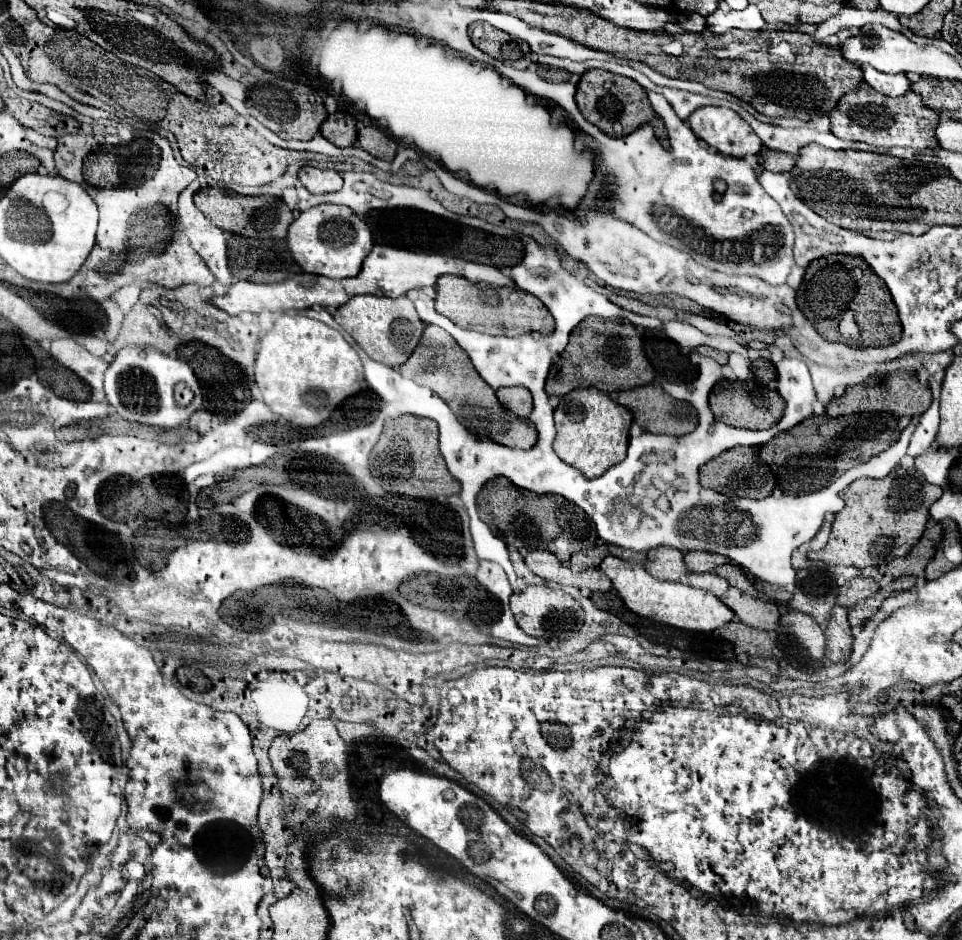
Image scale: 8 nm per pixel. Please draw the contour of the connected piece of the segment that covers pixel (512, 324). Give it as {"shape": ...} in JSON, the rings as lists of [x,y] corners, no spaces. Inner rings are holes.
{"shape":[[[441,275],[437,279],[435,309],[449,317],[461,329],[473,329],[491,335],[515,337],[529,331],[551,333],[555,327],[551,313],[535,295],[529,295],[527,291],[519,289],[519,303],[511,303],[511,299],[499,299],[499,303],[491,303],[491,299],[487,299],[487,283],[471,283],[465,277],[455,275]]]}

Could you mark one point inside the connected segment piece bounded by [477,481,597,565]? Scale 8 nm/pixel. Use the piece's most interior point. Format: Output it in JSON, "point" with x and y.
{"point":[526,520]}

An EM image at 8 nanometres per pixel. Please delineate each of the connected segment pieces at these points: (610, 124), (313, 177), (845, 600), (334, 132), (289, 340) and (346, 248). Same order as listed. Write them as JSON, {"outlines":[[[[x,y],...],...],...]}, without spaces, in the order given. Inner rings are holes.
{"outlines":[[[[593,69],[593,71],[583,73],[583,77],[581,77],[579,85],[577,85],[575,101],[577,101],[577,107],[579,107],[581,115],[589,123],[593,123],[605,135],[615,137],[615,139],[633,133],[635,129],[639,129],[645,123],[661,121],[659,115],[651,109],[651,103],[647,99],[647,93],[645,93],[643,87],[639,87],[639,83],[635,83],[633,79],[627,79],[627,77],[619,77],[615,73],[609,73],[609,71],[601,71],[601,69]],[[607,79],[613,79],[615,81],[615,85],[609,91],[603,87],[603,83]]],[[[305,165],[299,171],[299,179],[309,193],[317,193],[317,195],[333,193],[343,187],[341,175],[333,169],[317,169],[317,167]]],[[[855,577],[851,581],[847,581],[843,587],[839,587],[839,595],[837,595],[837,605],[843,607],[853,607],[855,603],[875,595],[879,591],[879,585],[875,579],[869,577]]],[[[337,111],[333,115],[329,115],[323,125],[321,125],[321,135],[325,139],[329,139],[331,143],[335,143],[337,147],[351,147],[357,139],[357,131],[355,131],[355,119],[349,113]]],[[[283,313],[259,343],[255,383],[271,411],[293,425],[317,427],[343,399],[359,393],[363,381],[363,365],[355,349],[339,331],[317,319]]],[[[321,203],[303,211],[289,227],[287,235],[289,251],[293,259],[307,273],[319,273],[331,279],[355,277],[361,271],[363,259],[373,249],[371,229],[349,207]]]]}

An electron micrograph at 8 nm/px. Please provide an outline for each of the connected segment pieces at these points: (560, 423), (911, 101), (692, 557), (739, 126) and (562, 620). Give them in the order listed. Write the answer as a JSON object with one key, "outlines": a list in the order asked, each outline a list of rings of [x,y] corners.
{"outlines":[[[[595,387],[575,389],[561,397],[559,407],[555,409],[557,439],[553,443],[553,449],[565,463],[577,467],[585,477],[599,477],[611,465],[625,459],[631,423],[633,413],[613,401],[609,393]]],[[[861,81],[857,89],[847,91],[839,99],[837,107],[827,117],[831,121],[831,131],[839,139],[865,141],[877,147],[913,147],[913,149],[937,147],[935,127],[939,121],[939,113],[927,109],[919,95],[913,91],[907,91],[901,97],[885,97],[871,85]]],[[[689,551],[685,553],[685,565],[693,573],[707,573],[713,571],[717,565],[727,563],[727,557],[717,555],[717,553],[707,553],[707,551]]],[[[701,107],[687,123],[699,139],[729,157],[743,159],[751,153],[757,155],[763,147],[749,123],[727,107]]],[[[527,585],[521,593],[511,595],[511,611],[519,623],[519,627],[533,637],[545,639],[569,639],[575,631],[583,627],[583,607],[577,599],[563,593],[561,589],[551,589],[547,585]]]]}

